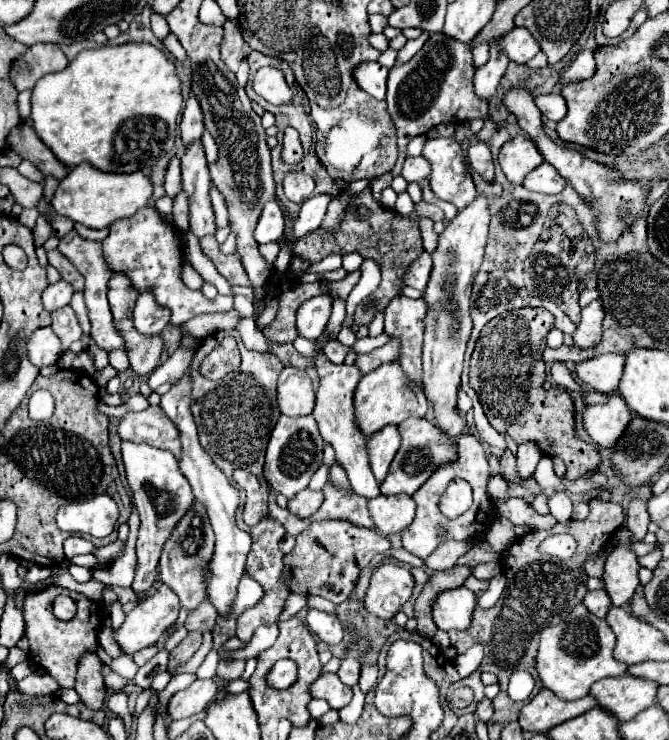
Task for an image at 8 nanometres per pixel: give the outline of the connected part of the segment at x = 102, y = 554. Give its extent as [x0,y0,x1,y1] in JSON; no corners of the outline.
[94,540,124,564]

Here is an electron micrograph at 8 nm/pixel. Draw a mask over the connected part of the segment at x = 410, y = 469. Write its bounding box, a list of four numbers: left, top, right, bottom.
[380,418,458,496]

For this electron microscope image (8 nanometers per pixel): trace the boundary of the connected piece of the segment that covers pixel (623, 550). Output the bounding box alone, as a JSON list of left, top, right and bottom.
[602,546,640,606]

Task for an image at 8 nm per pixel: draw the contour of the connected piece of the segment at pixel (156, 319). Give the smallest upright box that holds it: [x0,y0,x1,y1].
[132,292,168,336]

